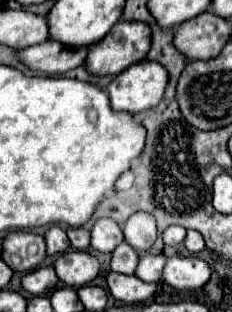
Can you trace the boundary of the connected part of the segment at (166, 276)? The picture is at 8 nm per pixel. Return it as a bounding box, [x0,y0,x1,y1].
[163,257,211,291]

